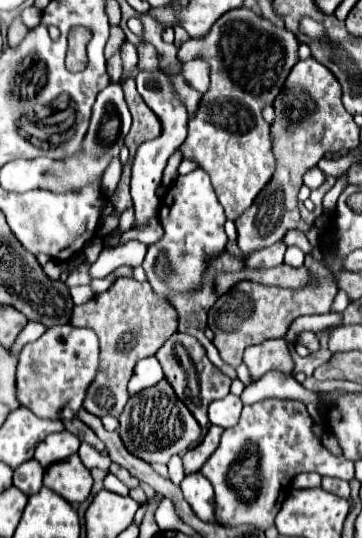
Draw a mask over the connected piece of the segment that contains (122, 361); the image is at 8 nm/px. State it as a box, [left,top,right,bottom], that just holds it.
[70,277,178,417]

